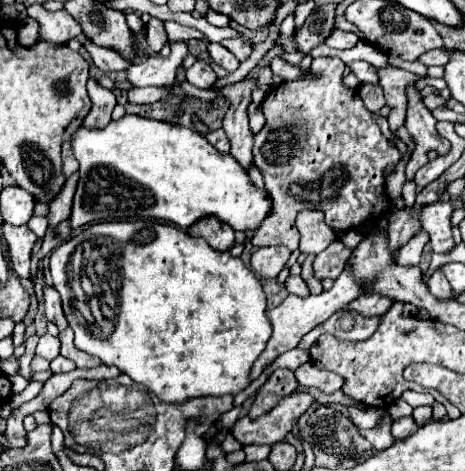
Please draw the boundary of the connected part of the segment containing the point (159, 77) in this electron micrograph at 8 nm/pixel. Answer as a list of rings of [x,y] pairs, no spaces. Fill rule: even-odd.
[[[186,42],[172,44],[172,56],[166,60],[152,60],[148,58],[144,64],[130,64],[126,74],[128,82],[134,88],[144,88],[144,86],[166,86],[174,84],[176,72],[182,64],[182,60],[188,54]]]

